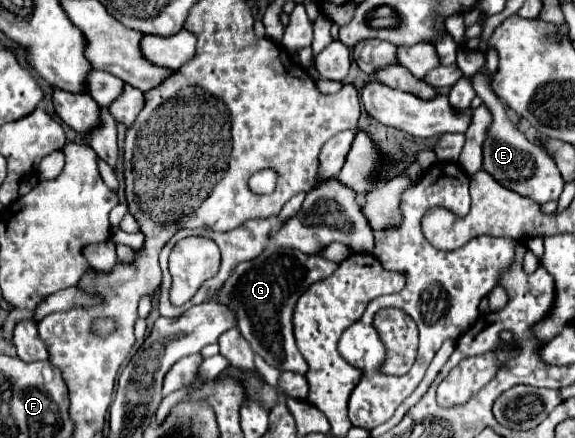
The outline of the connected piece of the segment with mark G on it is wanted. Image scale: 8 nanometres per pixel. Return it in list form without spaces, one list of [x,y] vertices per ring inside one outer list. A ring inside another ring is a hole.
[[[267,248],[257,258],[241,262],[221,286],[221,290],[213,294],[211,300],[229,306],[235,312],[241,336],[251,344],[253,352],[259,354],[267,364],[273,364],[277,370],[305,374],[307,362],[299,354],[293,336],[293,310],[299,296],[315,282],[329,278],[333,270],[337,270],[337,266],[339,264],[331,260],[301,254],[299,250]]]

